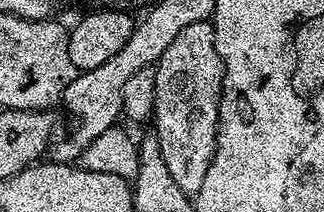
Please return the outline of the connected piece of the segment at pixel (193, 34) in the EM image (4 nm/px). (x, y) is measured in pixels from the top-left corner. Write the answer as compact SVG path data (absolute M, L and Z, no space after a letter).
M212 22L187 25L171 45L167 45L167 53L155 64L155 109L152 122L157 123L155 134L161 146L163 162L171 172L175 185L183 189L187 196L196 196L203 185L203 177L207 177L207 169L211 169L213 154L217 148L217 122L219 121L219 101L225 70L219 57L219 49L215 49L215 29Z

